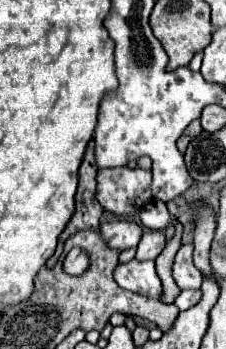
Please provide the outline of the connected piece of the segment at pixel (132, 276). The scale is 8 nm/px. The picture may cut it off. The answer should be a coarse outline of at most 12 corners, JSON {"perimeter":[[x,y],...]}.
{"perimeter":[[155,261],[119,263],[121,289],[161,299]]}

